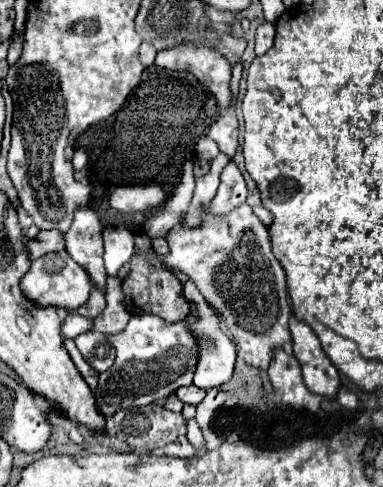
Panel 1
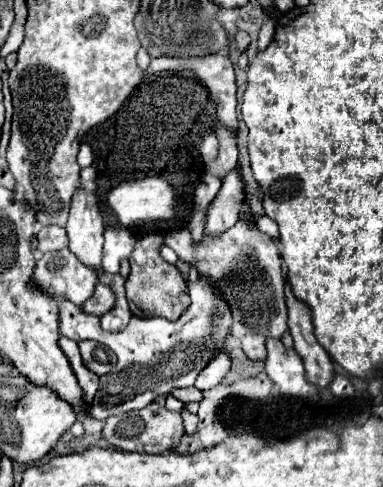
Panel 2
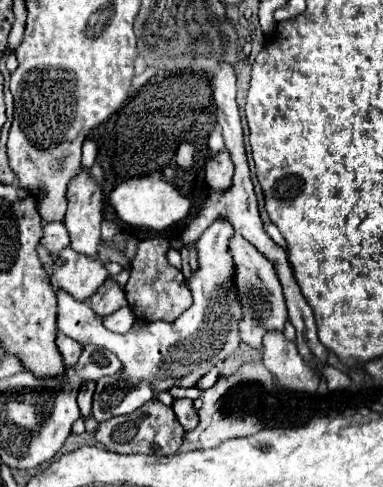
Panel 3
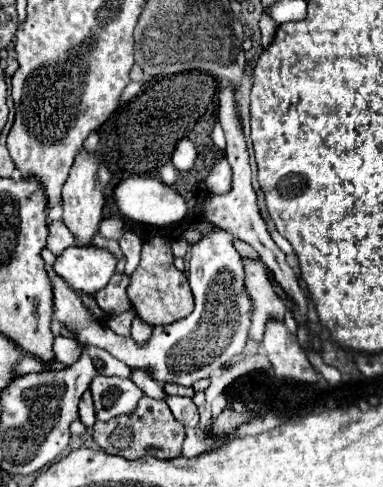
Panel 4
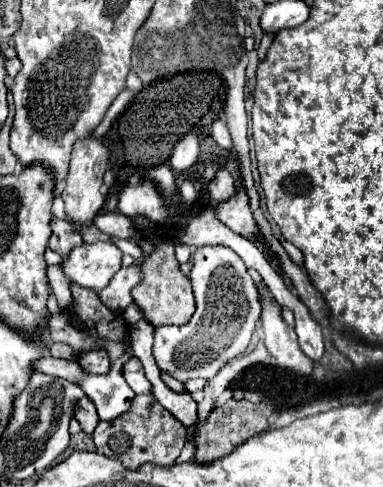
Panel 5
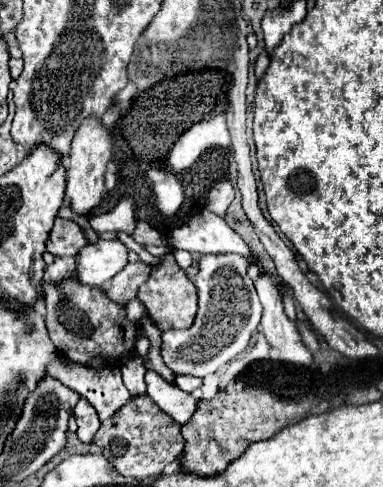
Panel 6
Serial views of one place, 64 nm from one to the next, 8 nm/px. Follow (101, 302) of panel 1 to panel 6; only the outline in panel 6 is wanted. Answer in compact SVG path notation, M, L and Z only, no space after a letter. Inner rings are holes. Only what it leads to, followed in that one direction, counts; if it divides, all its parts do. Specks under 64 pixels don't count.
M142 260L130 262L110 280L110 284L104 288L104 294L108 296L108 300L126 306L130 300L136 298L136 292L148 280L148 274L148 264L144 264Z

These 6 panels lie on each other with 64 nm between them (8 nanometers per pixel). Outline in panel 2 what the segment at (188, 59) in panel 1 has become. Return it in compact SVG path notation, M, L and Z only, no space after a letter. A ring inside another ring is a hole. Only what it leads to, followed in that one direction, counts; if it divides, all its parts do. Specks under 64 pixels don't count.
M224 52L218 54L206 54L206 56L158 56L154 58L148 69L143 73L142 79L150 74L158 74L162 70L192 70L194 74L198 74L198 78L204 82L204 86L208 88L208 92L212 94L212 100L218 104L218 120L224 122L226 126L236 128L238 126L238 116L236 116L236 84L234 84L234 66L230 62L230 58Z

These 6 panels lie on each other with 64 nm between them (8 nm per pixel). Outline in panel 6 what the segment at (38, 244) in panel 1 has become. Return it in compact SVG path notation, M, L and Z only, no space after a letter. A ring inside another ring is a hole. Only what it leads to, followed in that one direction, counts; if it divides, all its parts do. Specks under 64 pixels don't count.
M56 218L50 238L46 242L46 248L54 256L76 256L78 250L84 248L86 244L88 244L88 240L78 224L70 222L70 220Z

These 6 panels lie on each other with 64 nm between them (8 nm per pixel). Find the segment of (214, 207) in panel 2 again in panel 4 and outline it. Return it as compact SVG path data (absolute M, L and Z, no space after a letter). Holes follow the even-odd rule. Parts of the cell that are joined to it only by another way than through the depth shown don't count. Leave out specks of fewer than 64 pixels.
M214 228L200 242L192 246L188 282L194 294L194 310L184 320L168 326L154 326L150 338L138 344L132 336L118 336L112 330L100 326L92 312L82 304L82 298L68 288L68 284L54 276L54 308L56 320L72 332L80 344L98 344L118 360L126 362L130 370L144 370L158 384L192 386L194 382L212 376L218 368L224 368L234 356L242 354L248 340L248 326L252 314L252 302L244 290L244 270L240 256L234 248L234 236L228 230ZM96 376L90 384L94 408L96 408L96 420L110 420L122 414L128 414L144 396L144 392L128 378L116 378L116 376Z

